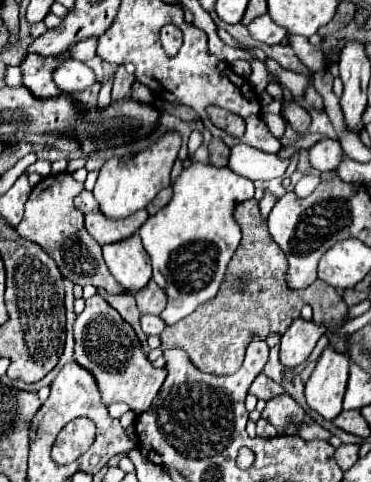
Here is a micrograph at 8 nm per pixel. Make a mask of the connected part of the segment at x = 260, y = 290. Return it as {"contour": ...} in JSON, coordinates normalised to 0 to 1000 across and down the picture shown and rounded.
{"contour":[[[674,413],[642,425],[636,454],[652,475],[652,500],[625,541],[615,546],[582,616],[539,633],[539,641],[512,649],[501,662],[447,678],[442,691],[431,691],[431,724],[491,724],[539,770],[577,778],[636,774],[679,699],[717,703],[728,691],[765,695],[765,687],[782,678],[782,658],[798,658],[798,637],[836,633],[846,641],[846,670],[879,670],[889,687],[922,678],[938,645],[922,612],[863,579],[814,604],[782,604],[771,595],[771,537],[760,517],[733,500],[722,483],[722,463],[717,450],[701,446],[695,417]]]}

